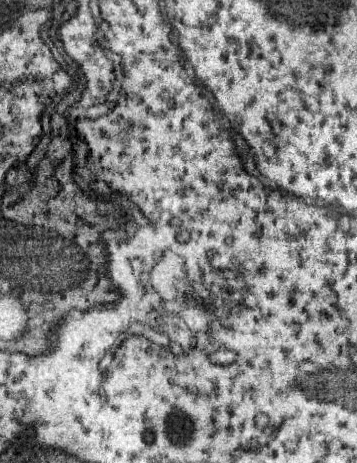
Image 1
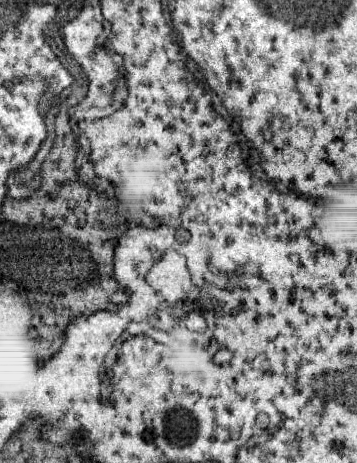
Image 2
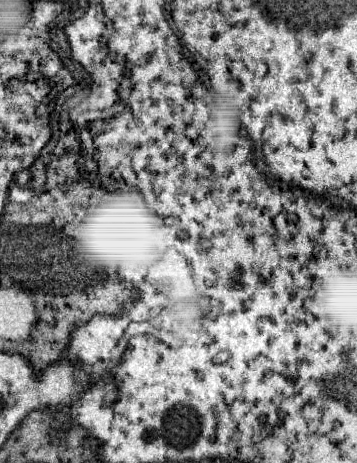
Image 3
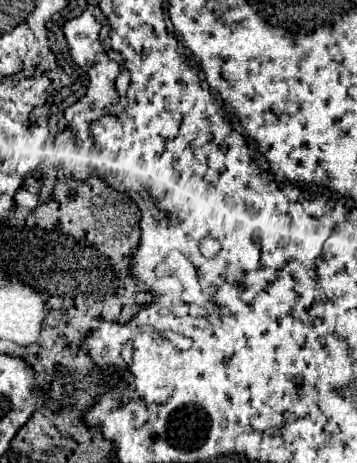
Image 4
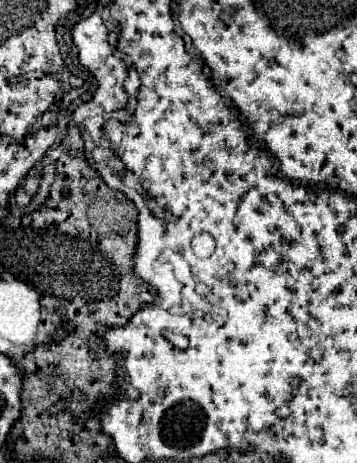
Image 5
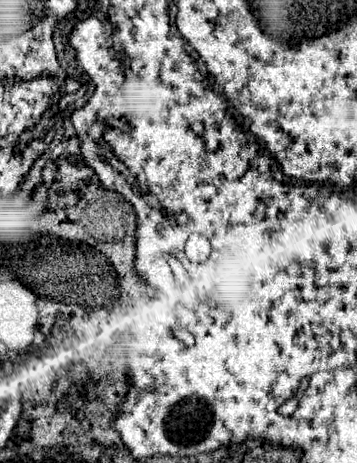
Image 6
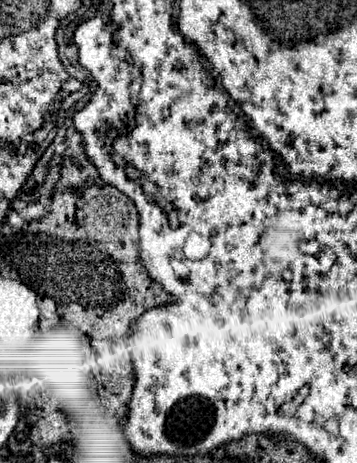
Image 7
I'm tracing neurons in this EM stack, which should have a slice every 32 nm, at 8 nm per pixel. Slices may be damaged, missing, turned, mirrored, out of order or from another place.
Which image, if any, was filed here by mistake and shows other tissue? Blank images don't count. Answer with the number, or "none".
none

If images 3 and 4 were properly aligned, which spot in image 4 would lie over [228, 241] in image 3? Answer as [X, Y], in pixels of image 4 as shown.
[234, 242]

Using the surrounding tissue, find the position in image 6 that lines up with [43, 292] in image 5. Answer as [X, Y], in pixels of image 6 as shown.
[38, 294]

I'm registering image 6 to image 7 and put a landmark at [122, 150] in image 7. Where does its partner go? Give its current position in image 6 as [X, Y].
[123, 151]

